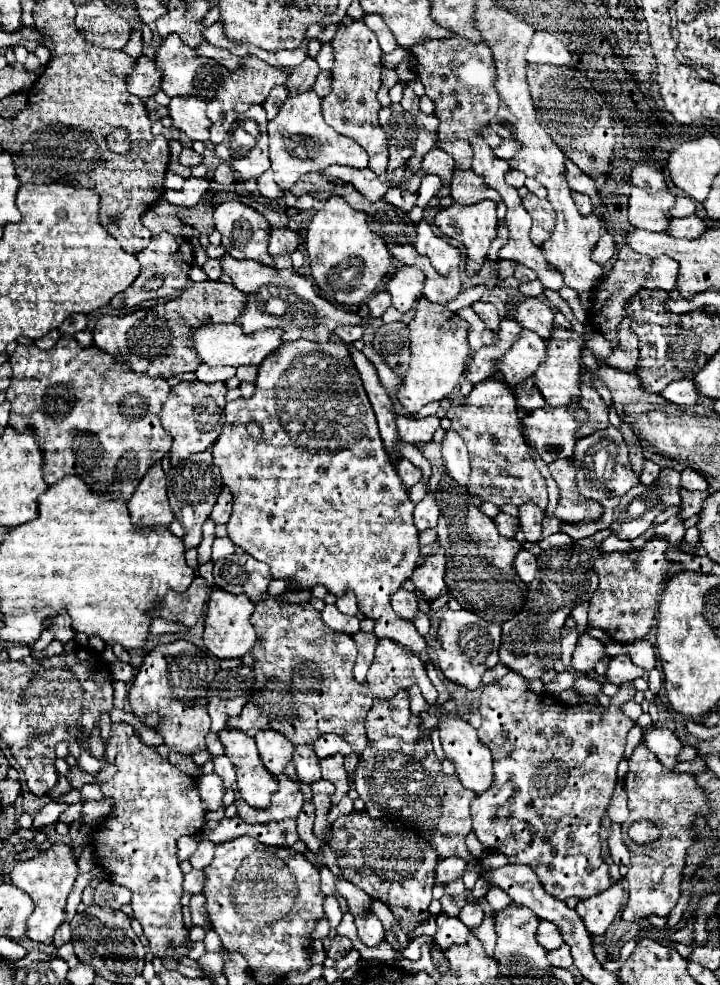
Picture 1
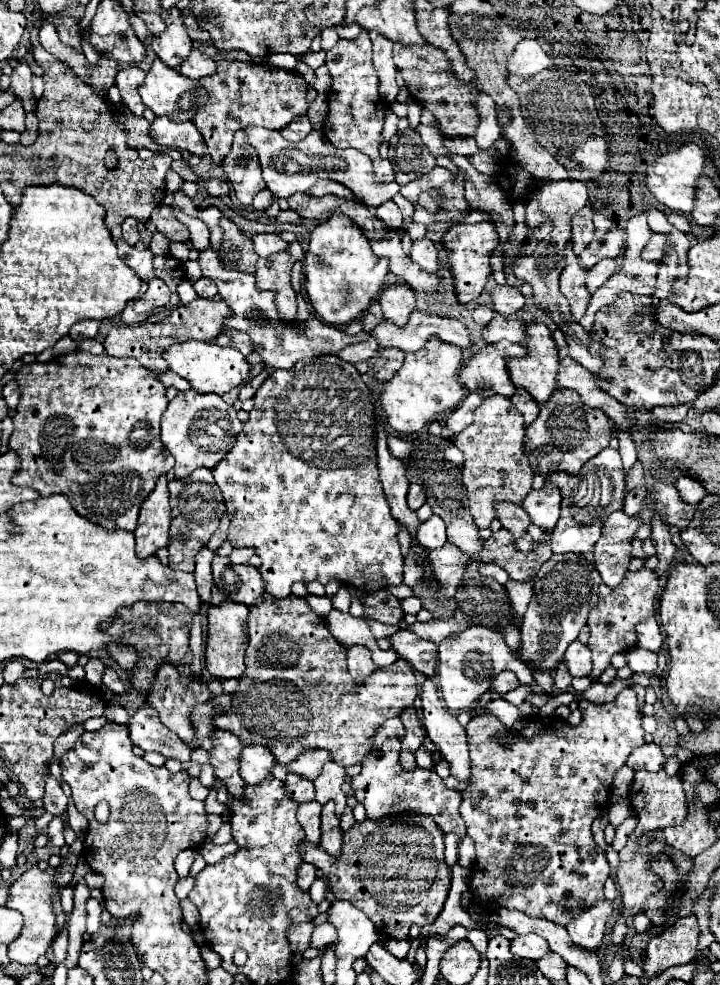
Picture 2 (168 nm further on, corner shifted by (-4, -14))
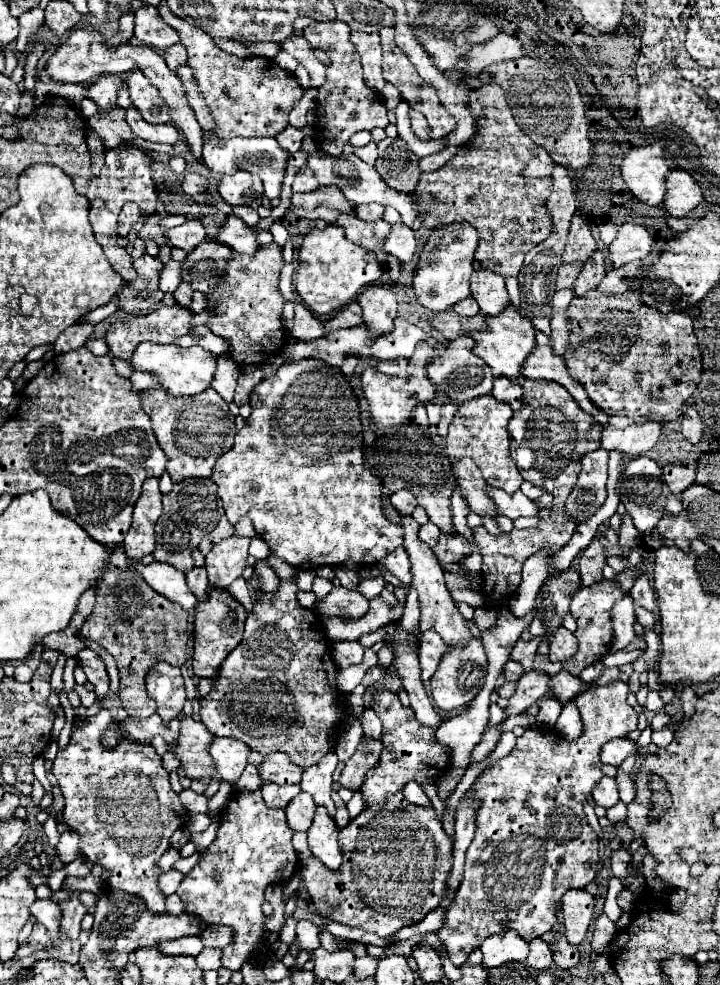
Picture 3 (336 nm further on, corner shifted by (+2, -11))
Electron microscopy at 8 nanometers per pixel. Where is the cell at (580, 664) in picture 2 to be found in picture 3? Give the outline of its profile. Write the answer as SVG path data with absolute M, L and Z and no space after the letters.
M560 627L560 631L556 631L556 635L552 635L550 641L550 661L572 659L576 651L578 651L578 639L566 627Z

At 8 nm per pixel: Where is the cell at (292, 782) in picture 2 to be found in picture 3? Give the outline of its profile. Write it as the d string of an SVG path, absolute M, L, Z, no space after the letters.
M264 783L262 785L262 797L268 803L268 807L284 809L292 797L300 793L300 785L276 785L276 783Z

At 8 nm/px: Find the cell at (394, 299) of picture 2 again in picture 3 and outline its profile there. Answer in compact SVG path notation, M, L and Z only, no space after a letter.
M370 285L358 295L356 301L362 307L362 319L372 335L392 331L398 301L388 285Z

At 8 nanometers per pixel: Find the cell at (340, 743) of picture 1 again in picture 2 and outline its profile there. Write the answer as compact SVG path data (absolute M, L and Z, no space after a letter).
M306 750L294 762L286 764L286 770L306 780L314 780L328 760L330 760L330 754L326 750Z

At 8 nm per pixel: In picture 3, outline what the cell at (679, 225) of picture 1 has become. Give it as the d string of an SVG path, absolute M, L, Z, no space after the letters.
M626 223L620 227L618 237L608 247L610 261L612 261L614 268L618 268L630 263L630 261L644 259L652 253L652 245L654 245L654 239L650 237L650 233L642 225Z

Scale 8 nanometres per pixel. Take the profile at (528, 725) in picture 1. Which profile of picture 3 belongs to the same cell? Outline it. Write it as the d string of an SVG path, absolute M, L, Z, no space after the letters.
M624 681L582 691L574 699L584 723L584 731L578 739L568 741L548 727L528 727L526 733L518 737L516 747L486 769L470 787L468 793L480 801L476 811L476 835L466 851L466 869L456 901L446 913L446 925L438 931L452 963L456 957L468 955L472 949L480 947L486 937L498 931L516 929L528 941L550 931L558 923L556 911L562 905L562 895L568 889L584 889L600 873L598 835L586 821L584 801L602 779L600 749L612 739L626 737L638 725L638 715L626 703L626 695L628 685Z

